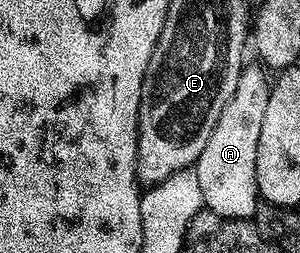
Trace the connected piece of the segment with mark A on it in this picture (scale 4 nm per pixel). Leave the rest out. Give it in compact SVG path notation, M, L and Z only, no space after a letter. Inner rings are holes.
M249 63L243 67L236 90L229 99L228 106L221 112L208 145L201 151L200 158L194 165L197 180L214 180L214 184L200 184L200 190L202 195L214 192L205 207L222 217L251 219L260 203L256 182L256 144L259 141L272 84L267 76L267 69L263 65L254 64Z

